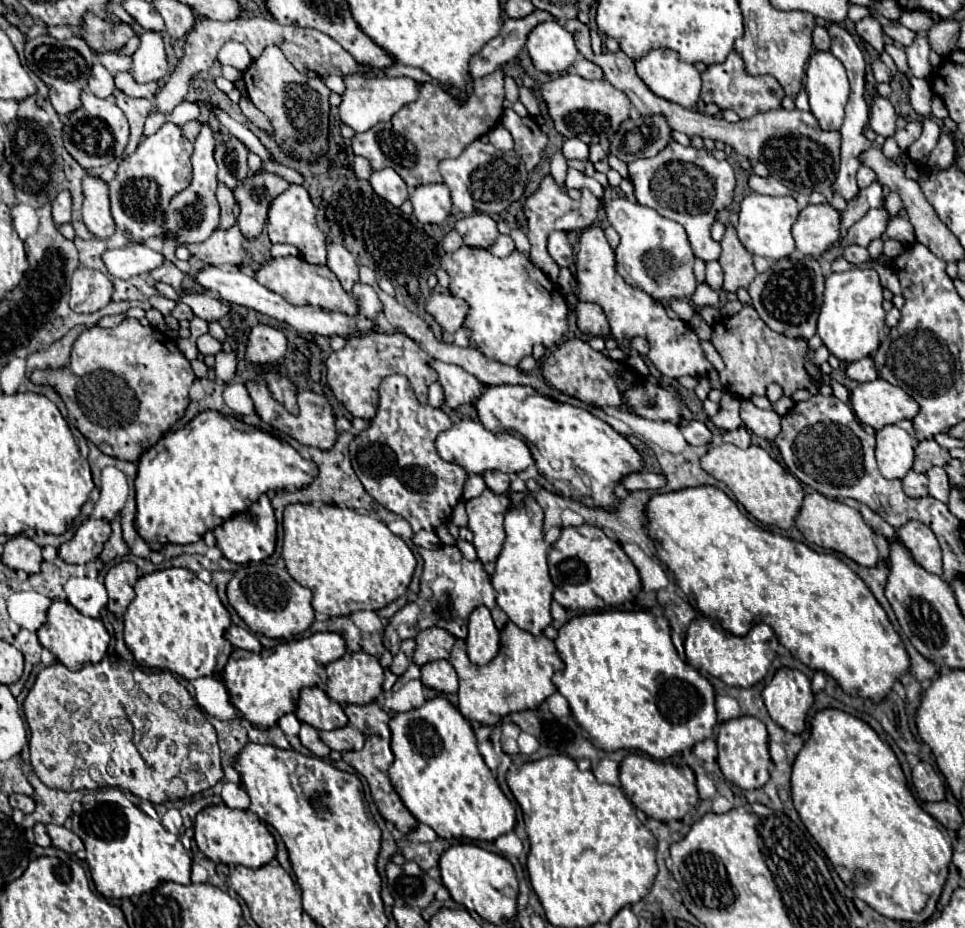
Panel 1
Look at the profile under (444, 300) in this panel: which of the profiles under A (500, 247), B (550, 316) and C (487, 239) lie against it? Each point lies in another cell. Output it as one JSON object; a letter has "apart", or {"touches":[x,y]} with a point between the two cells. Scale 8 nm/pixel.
{"A":"apart","B":{"touches":[464,301]},"C":"apart"}

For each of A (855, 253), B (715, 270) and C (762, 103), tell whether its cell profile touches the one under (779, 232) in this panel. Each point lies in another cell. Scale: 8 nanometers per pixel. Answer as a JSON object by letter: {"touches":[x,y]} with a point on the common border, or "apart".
{"A":"apart","B":"apart","C":"apart"}

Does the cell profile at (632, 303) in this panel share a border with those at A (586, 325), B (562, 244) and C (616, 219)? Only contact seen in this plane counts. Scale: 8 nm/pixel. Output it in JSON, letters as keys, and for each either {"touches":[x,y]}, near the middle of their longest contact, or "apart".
{"A":{"touches":[602,311]},"B":{"touches":[574,257]},"C":{"touches":[630,284]}}

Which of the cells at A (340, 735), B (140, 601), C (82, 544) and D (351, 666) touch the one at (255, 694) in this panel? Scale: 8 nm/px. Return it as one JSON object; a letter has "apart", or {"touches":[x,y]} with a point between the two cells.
{"A":"apart","B":{"touches":[226,662]},"C":"apart","D":{"touches":[334,660]}}

